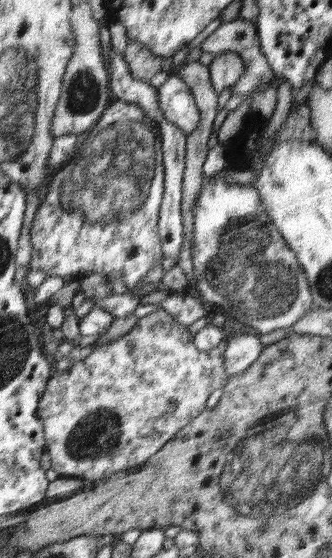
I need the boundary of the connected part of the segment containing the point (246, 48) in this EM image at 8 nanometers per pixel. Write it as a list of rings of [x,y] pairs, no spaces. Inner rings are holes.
[[[241,18],[221,23],[206,40],[201,43],[203,52],[210,52],[213,55],[218,54],[238,54],[244,61],[246,70],[243,75],[233,84],[231,90],[232,95],[238,96],[252,92],[257,85],[265,84],[275,77],[267,58],[261,51],[261,44],[257,36],[257,29],[254,21],[243,20]]]

